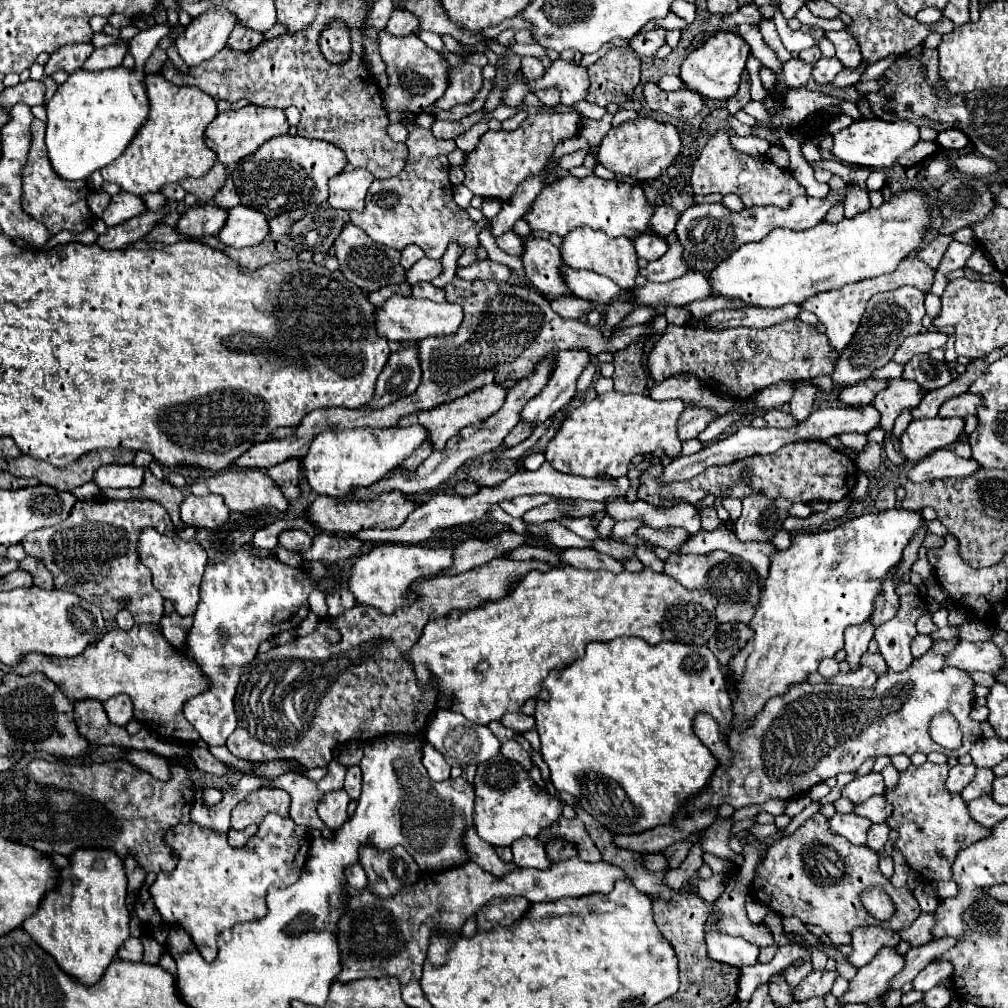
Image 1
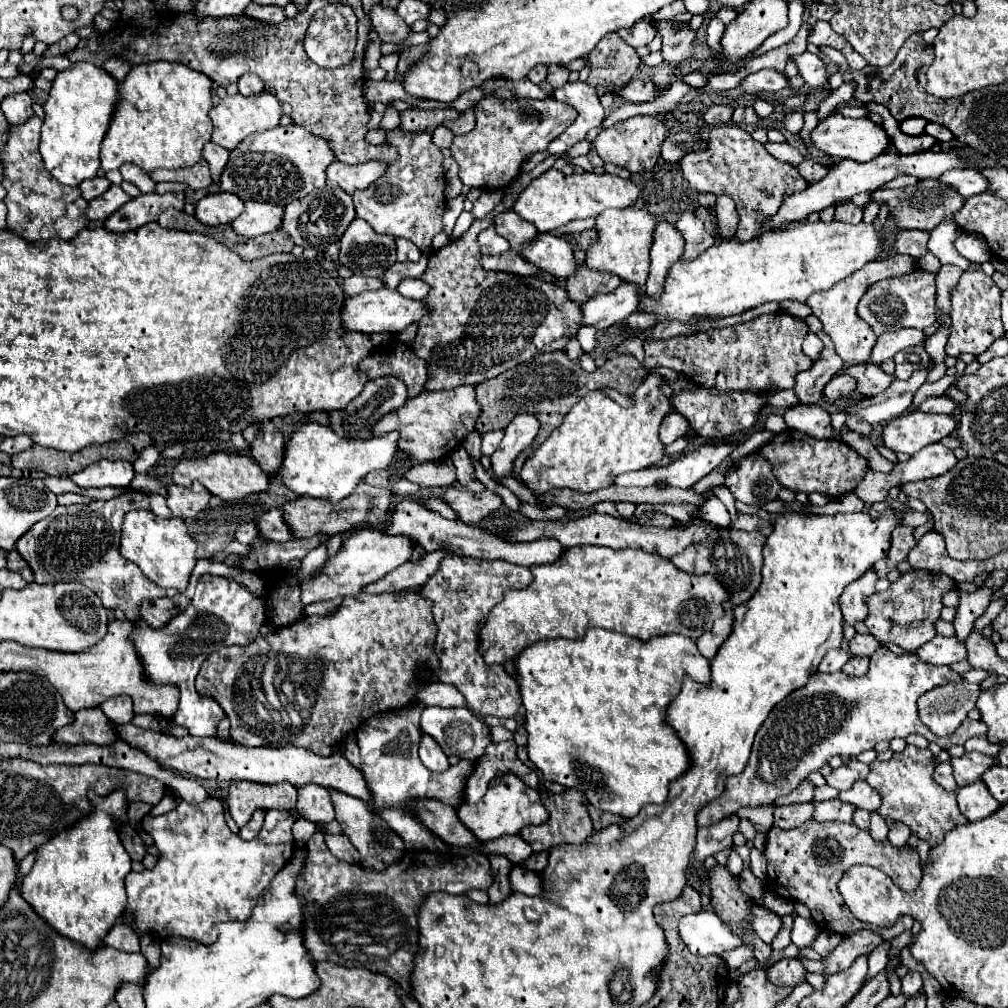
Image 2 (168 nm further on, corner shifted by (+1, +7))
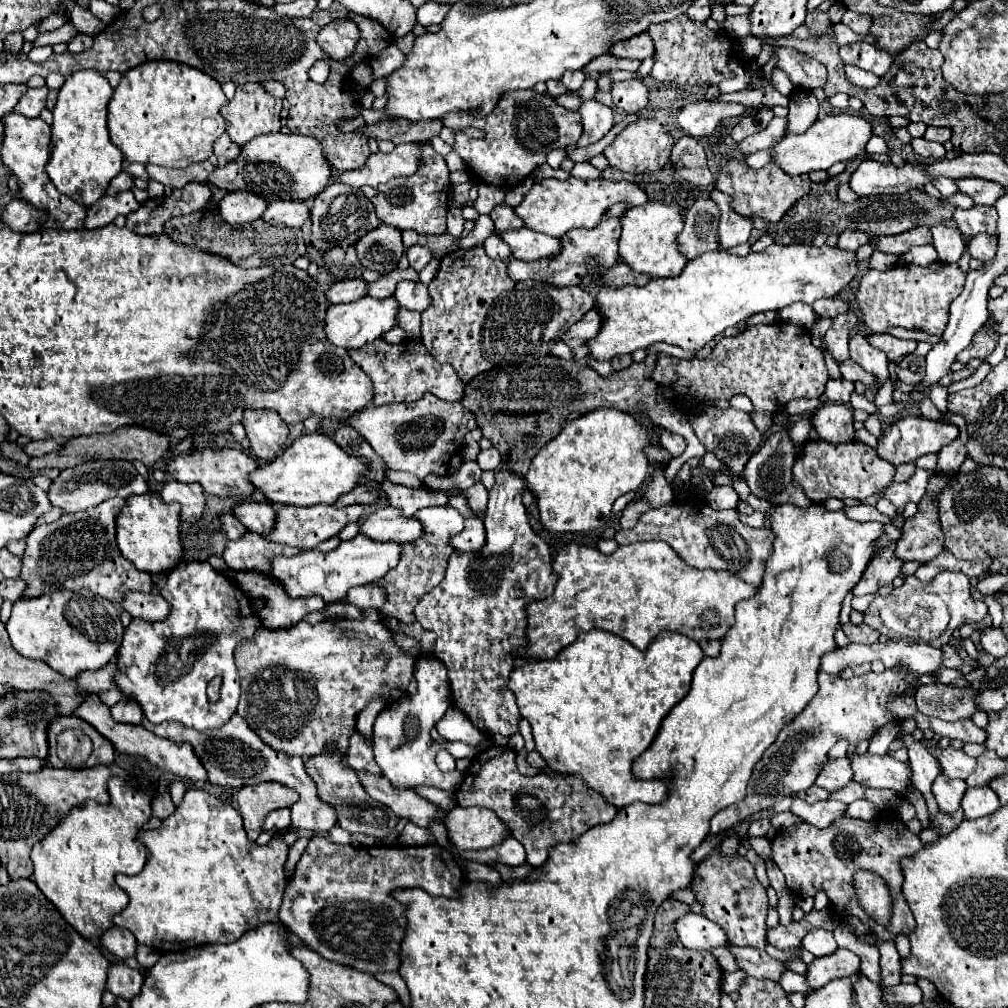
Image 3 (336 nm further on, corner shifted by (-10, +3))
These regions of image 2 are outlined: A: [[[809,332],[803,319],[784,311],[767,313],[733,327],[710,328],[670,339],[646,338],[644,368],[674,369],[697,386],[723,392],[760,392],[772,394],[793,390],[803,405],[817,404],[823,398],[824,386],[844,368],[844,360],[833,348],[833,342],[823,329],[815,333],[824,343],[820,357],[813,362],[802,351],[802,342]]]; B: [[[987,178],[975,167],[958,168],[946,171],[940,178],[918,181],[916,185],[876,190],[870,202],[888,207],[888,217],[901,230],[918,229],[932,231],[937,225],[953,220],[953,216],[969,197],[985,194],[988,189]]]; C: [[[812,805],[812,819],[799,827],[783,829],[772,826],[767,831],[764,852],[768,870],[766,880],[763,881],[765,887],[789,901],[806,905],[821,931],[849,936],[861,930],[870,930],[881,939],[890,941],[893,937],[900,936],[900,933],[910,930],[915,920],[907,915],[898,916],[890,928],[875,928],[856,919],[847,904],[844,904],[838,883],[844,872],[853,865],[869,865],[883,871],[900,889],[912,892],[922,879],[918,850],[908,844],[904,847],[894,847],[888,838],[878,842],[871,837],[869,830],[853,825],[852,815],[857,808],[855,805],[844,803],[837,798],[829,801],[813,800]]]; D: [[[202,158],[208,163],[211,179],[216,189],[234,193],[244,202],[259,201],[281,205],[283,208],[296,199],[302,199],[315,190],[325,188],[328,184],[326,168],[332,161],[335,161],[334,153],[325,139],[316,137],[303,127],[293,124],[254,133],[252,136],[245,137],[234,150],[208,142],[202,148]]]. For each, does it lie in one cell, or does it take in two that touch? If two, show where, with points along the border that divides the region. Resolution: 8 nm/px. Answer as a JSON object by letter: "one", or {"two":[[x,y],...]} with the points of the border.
{"A":{"two":[[813,362],[808,368],[795,376],[793,389]]},"B":{"two":[[936,180],[953,188],[964,199]]},"C":{"two":[[812,818],[819,822],[833,820],[851,823]]},"D":{"two":[[230,150],[223,168],[215,186]]}}

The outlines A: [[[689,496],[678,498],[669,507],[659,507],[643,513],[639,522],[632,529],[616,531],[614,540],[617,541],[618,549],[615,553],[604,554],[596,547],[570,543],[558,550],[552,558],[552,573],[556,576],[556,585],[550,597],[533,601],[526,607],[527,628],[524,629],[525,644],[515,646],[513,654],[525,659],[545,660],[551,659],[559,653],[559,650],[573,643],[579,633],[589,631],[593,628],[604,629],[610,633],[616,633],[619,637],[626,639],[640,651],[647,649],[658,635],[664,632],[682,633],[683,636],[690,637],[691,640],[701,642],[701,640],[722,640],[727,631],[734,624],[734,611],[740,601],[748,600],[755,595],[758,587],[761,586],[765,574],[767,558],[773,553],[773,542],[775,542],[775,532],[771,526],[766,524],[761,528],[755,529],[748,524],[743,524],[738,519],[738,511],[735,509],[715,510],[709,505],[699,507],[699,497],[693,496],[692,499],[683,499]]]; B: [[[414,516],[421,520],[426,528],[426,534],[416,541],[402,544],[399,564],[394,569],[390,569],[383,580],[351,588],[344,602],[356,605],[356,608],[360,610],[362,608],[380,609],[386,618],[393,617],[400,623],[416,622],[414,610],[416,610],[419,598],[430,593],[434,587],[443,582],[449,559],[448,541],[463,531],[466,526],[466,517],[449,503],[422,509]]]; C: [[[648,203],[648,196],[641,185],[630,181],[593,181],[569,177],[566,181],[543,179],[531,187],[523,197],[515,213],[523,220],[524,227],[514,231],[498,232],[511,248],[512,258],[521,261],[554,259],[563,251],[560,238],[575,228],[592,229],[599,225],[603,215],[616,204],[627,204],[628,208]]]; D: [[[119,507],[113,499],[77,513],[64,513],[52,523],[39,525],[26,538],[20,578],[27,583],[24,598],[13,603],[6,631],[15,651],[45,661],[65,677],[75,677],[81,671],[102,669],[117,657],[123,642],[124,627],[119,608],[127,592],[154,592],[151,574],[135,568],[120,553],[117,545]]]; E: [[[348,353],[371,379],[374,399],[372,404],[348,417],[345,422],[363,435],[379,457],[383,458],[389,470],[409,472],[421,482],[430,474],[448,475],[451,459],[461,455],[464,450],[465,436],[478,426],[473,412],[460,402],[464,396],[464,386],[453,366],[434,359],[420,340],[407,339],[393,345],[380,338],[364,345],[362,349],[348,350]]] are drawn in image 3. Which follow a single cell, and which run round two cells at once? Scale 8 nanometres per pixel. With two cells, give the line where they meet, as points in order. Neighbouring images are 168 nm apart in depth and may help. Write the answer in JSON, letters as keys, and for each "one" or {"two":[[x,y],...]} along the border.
{"A":{"two":[[618,546],[637,541],[662,540],[693,568],[725,569],[757,588]]},"B":{"two":[[372,583],[380,585],[386,591],[386,600],[381,609]]},"C":{"two":[[524,226],[542,232],[559,238]]},"D":{"two":[[24,598],[62,589],[75,591],[90,589],[119,606]]},"E":{"two":[[459,402],[444,400],[427,392],[409,403],[372,404]]}}

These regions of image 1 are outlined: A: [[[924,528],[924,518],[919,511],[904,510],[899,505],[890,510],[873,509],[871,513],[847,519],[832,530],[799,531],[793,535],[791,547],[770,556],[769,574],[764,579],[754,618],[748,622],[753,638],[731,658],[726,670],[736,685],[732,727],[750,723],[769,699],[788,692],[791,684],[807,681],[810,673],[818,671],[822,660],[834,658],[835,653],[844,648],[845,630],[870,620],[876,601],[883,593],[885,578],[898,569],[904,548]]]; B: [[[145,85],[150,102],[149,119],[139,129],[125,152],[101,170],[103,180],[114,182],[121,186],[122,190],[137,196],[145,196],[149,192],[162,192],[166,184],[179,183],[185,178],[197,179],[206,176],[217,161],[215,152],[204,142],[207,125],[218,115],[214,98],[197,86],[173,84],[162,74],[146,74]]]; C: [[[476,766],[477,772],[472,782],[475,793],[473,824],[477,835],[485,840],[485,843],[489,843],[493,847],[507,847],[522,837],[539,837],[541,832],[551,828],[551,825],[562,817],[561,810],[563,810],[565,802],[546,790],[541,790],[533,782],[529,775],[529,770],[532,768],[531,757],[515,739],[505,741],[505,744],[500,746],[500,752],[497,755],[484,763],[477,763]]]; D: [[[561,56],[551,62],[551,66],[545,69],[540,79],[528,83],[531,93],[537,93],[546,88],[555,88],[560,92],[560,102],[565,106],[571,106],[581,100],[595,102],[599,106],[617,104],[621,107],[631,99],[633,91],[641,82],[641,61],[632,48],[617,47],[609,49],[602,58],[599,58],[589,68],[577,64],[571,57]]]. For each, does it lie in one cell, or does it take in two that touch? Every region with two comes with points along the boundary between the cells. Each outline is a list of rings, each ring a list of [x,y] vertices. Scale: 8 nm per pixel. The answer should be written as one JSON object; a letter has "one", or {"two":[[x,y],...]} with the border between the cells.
{"A":"one","B":"one","C":{"two":[[500,750],[506,758],[517,761],[528,771]]},"D":{"two":[[588,68],[589,84],[584,99]]}}

